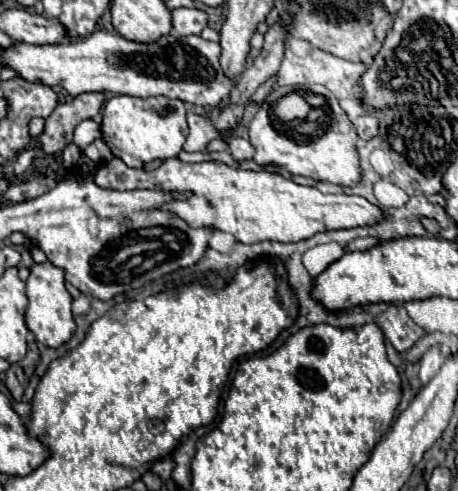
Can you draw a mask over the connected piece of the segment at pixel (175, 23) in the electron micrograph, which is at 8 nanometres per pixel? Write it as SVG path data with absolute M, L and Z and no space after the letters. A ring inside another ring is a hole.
M178 7L172 9L172 31L176 35L200 35L200 31L208 25L208 15L200 9Z

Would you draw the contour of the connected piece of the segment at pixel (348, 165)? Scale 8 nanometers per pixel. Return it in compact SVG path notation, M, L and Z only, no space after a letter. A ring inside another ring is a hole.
M312 85L312 89L320 91L320 95L326 97L326 103L330 107L330 111L334 113L334 119L330 123L330 127L324 131L322 137L316 137L314 141L306 143L306 145L300 145L284 135L280 135L272 123L270 123L270 103L276 103L280 97L284 97L286 93L290 93L292 89L290 87L276 87L272 89L272 93L268 95L268 99L260 105L258 113L254 115L250 127L248 127L248 133L250 133L250 143L254 147L254 163L266 167L266 165L276 165L280 169L286 169L288 173L292 175L304 175L304 177L310 177L314 181L322 181L322 183L332 183L332 185L338 185L338 187L354 187L360 179L362 179L362 171L360 171L360 159L358 159L358 153L356 153L356 129L354 125L350 123L348 115L342 111L342 107L338 105L338 99L326 89L326 87L320 87L320 85Z

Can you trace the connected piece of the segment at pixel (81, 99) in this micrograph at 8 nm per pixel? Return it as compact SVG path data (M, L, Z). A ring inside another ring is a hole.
M82 93L68 103L60 103L44 121L44 133L40 135L40 149L46 155L60 153L70 141L74 127L86 119L96 117L104 103L102 93Z

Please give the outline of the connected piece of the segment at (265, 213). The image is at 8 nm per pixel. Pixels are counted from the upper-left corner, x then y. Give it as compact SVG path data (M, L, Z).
M114 157L102 163L92 179L106 189L130 191L130 189L160 189L160 191L192 191L194 197L186 201L170 201L164 205L166 211L176 213L190 227L214 227L218 231L232 233L240 243L258 243L264 239L294 243L312 237L320 231L350 229L376 225L382 221L384 211L358 195L324 195L316 187L296 185L282 175L270 171L244 171L232 169L226 163L204 161L204 163L182 163L180 159L168 159L154 171L132 169L122 159Z

